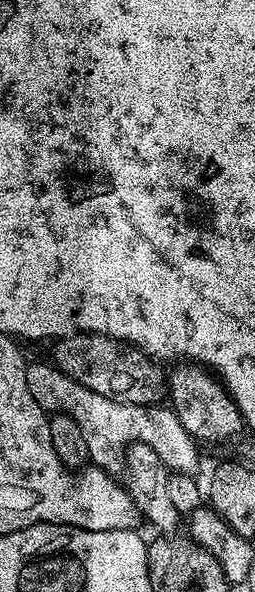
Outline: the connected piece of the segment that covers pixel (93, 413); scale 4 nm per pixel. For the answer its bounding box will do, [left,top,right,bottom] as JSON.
[25,361,113,466]

